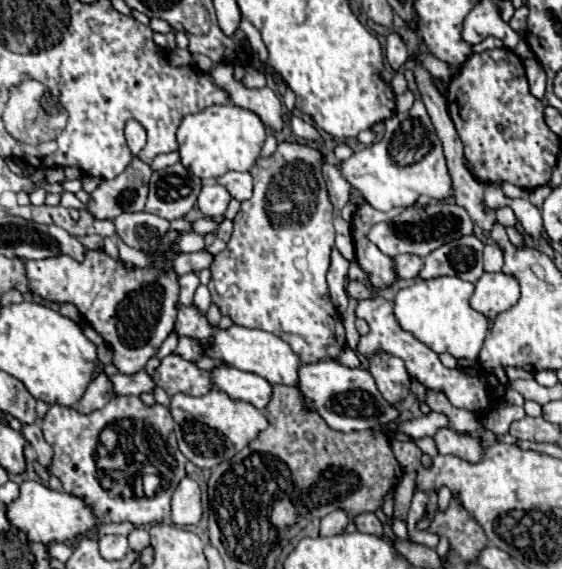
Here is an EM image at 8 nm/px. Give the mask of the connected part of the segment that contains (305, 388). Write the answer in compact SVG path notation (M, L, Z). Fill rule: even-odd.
M322 360L302 364L298 368L298 390L306 400L306 408L318 412L326 424L338 432L382 428L398 418L398 410L390 406L378 392L376 382L368 370L346 368L336 360Z

